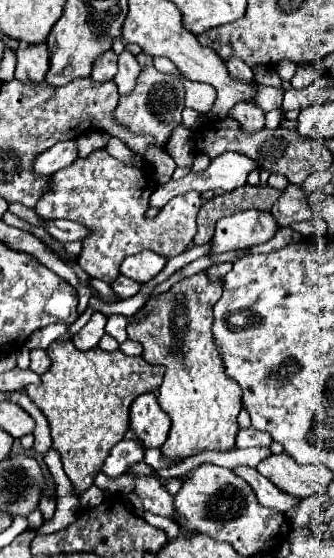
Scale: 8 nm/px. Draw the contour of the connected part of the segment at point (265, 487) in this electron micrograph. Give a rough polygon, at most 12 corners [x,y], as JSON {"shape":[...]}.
{"shape":[[236,466],[262,506],[288,512],[298,498],[278,490],[256,468]]}

